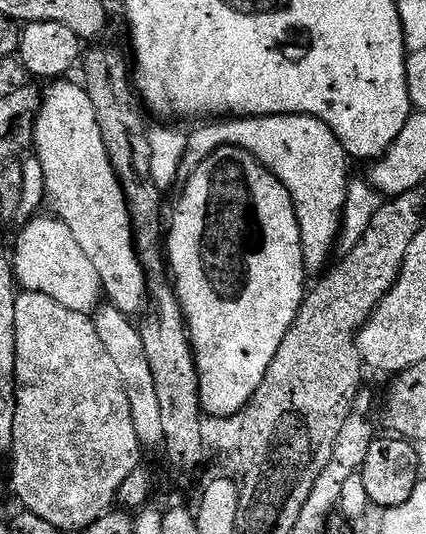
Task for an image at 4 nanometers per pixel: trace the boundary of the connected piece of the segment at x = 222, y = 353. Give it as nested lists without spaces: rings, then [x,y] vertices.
[[[225,146],[212,152],[212,156],[185,179],[184,186],[174,219],[168,222],[164,254],[168,259],[168,270],[169,266],[171,270],[172,286],[186,317],[186,328],[190,331],[194,362],[198,365],[202,413],[228,417],[241,412],[248,400],[252,400],[256,388],[260,388],[308,293],[300,224],[288,188],[284,188],[264,164],[240,148]]]

